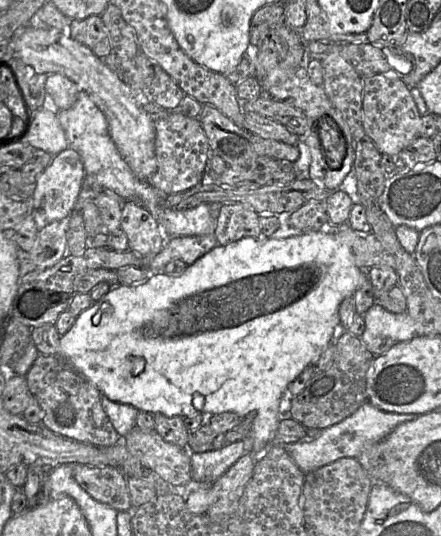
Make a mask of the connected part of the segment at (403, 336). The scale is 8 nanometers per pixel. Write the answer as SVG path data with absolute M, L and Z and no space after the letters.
M376 302L364 314L364 322L365 331L361 336L361 340L375 357L386 353L397 343L409 341L417 336L414 320L407 312L391 313Z

